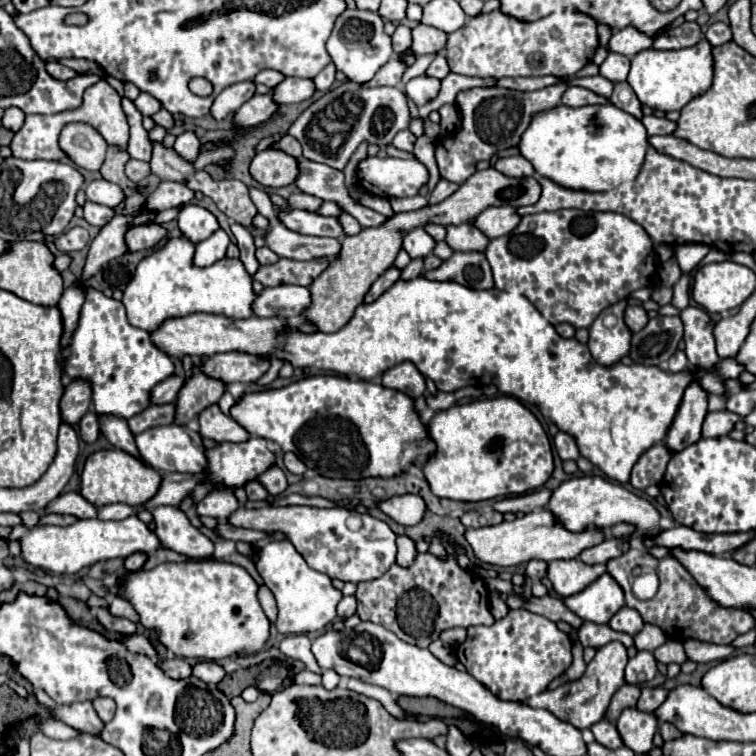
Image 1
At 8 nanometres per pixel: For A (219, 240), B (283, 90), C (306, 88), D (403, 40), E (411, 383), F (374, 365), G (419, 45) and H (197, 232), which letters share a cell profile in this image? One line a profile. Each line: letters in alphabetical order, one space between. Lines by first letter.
A
B C
D
E
F
G
H

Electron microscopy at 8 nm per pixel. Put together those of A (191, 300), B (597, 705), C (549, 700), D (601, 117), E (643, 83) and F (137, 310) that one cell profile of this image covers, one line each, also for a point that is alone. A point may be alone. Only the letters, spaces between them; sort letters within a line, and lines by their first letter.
A F
B C
D
E

